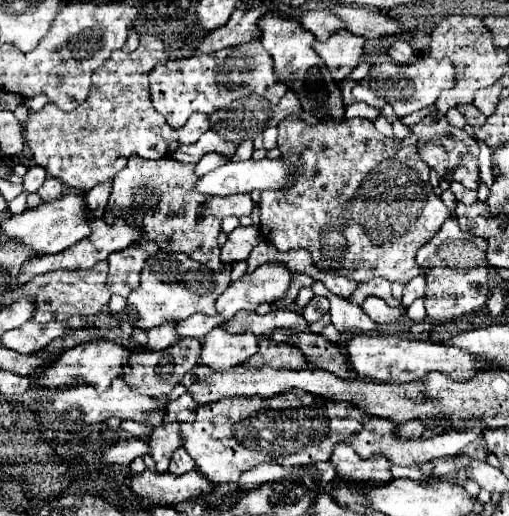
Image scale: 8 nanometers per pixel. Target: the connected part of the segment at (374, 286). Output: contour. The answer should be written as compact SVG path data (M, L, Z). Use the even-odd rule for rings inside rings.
M372 279L372 281L358 284L356 291L348 298L349 301L361 305L366 297L376 295L382 297L390 307L400 307L400 303L390 293L390 283L384 279Z

